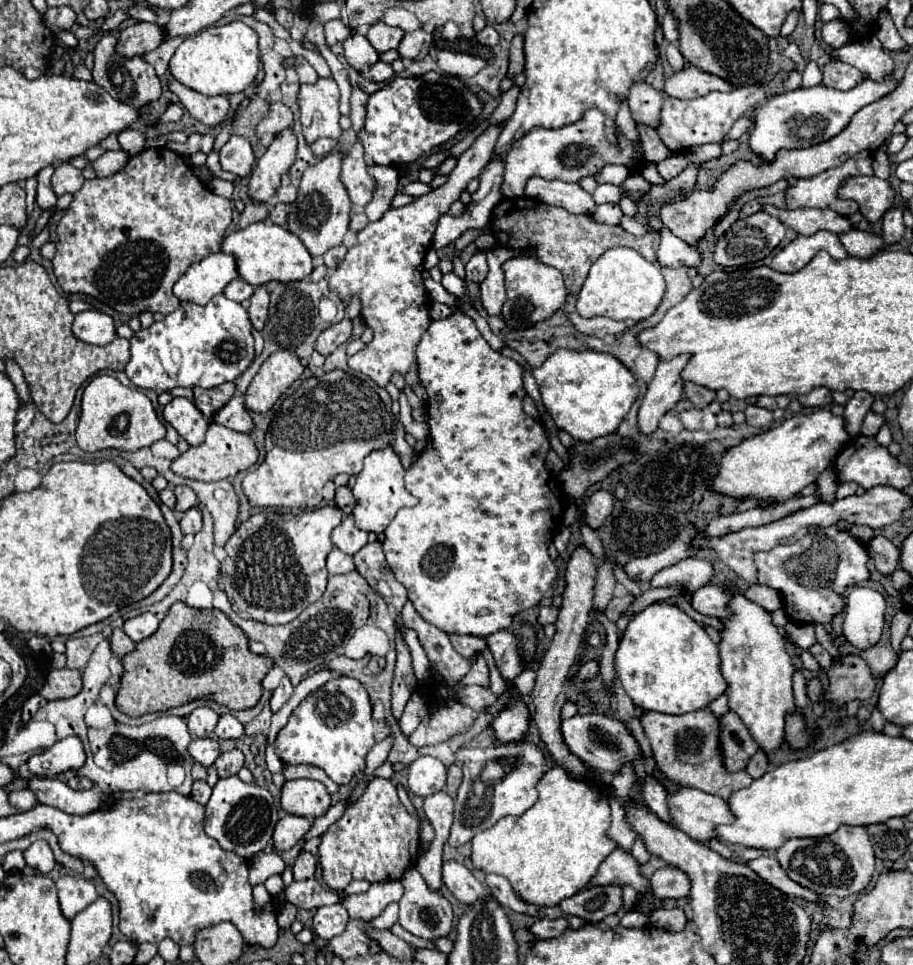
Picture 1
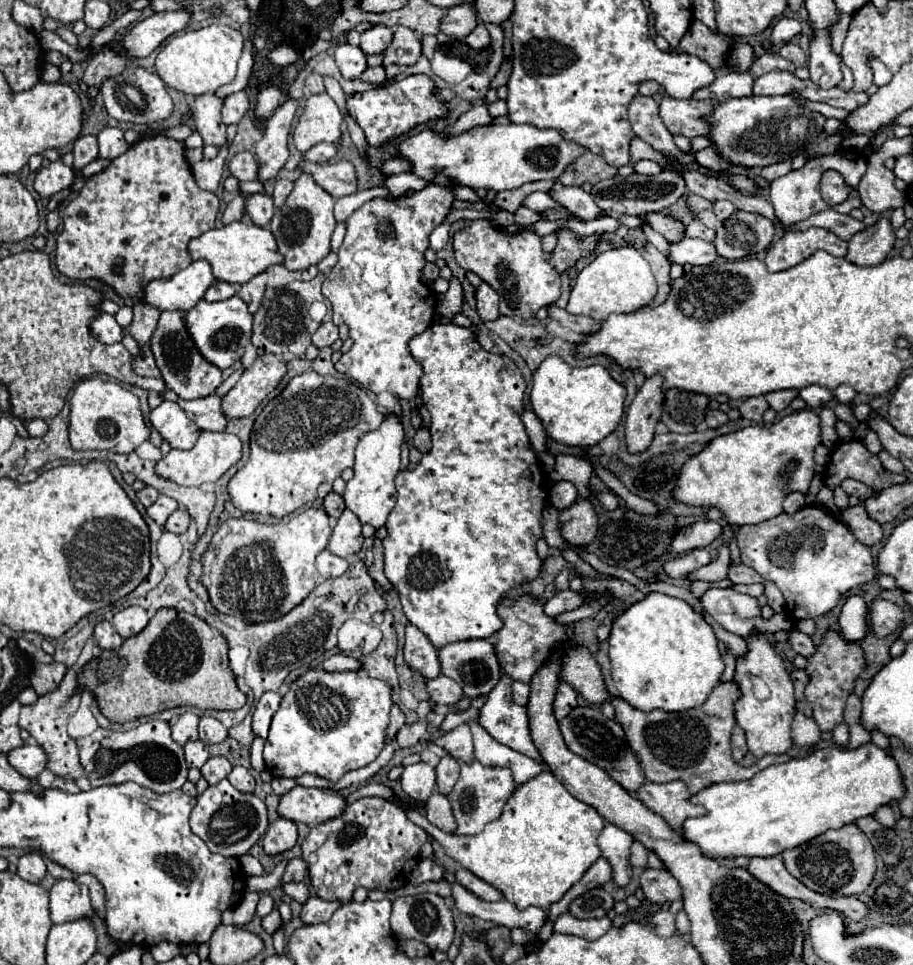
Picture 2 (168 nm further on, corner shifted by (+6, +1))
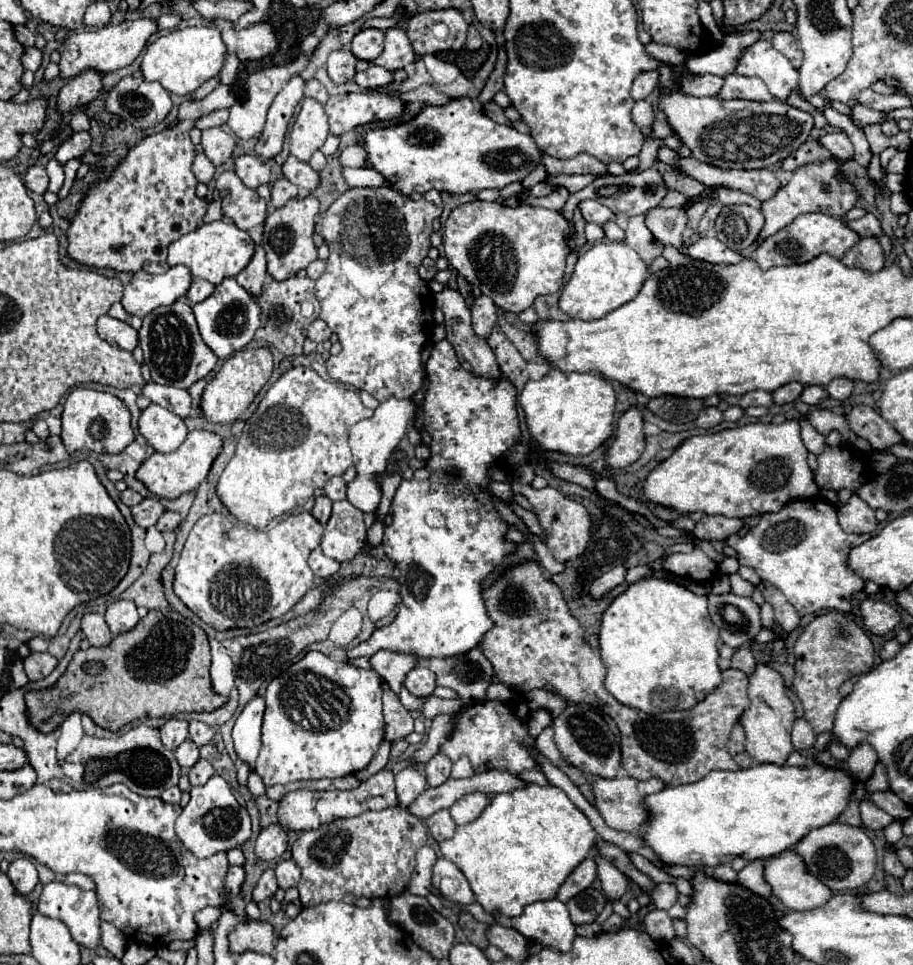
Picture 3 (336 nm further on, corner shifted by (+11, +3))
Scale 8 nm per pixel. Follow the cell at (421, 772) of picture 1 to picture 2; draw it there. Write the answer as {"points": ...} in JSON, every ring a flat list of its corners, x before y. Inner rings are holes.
{"points":[[417,762,417,764,407,766,399,778,401,790,411,800,419,800,419,802,425,802,435,792,435,780,437,780,435,768,431,768,425,762]]}

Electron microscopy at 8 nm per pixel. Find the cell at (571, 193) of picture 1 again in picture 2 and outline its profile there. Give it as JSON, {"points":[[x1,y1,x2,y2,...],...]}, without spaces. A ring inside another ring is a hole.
{"points":[[555,182,547,194,583,220,595,220,599,214,599,206,581,186,565,186,565,184]]}

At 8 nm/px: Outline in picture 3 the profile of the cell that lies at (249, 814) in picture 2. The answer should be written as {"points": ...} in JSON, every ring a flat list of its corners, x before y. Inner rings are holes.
{"points":[[214,774,204,786,194,786,190,790,190,802,176,820,178,838,196,858,208,858,216,852,238,848,250,838,250,832,248,810,236,802,230,786,218,774]]}

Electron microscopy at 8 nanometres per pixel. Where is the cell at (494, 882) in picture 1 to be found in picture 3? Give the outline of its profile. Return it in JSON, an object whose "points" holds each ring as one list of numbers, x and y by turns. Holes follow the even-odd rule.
{"points":[[438,858,438,862,434,864,432,886,438,888,438,892,444,898,448,898,456,904,472,904,476,900,466,876,460,872,460,868,456,864,452,864,446,858]]}

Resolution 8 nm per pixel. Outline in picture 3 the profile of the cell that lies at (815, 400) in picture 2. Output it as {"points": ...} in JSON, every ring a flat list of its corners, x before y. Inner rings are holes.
{"points":[[806,386,802,396,800,396,800,400,806,402,808,406,816,406,816,404,820,404,826,398,828,398,828,394,826,394,826,390,822,386]]}

